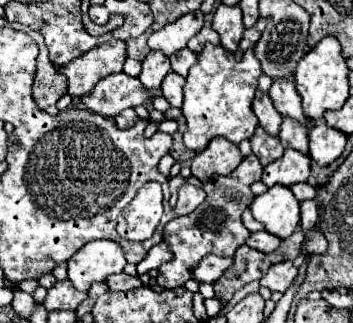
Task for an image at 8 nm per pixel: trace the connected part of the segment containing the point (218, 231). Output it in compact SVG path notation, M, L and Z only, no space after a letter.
M255 155L245 157L231 175L227 177L217 175L203 185L207 197L193 213L185 217L177 217L165 225L163 241L169 245L173 259L159 267L159 275L157 275L159 287L171 289L171 287L185 285L185 281L193 279L193 267L197 267L197 263L201 263L201 259L209 253L221 255L221 257L235 255L235 249L243 245L245 239L249 237L249 231L245 229L241 221L241 213L253 201L253 193L249 187L251 183L261 179L261 173L263 173L263 165L259 163L259 159Z

